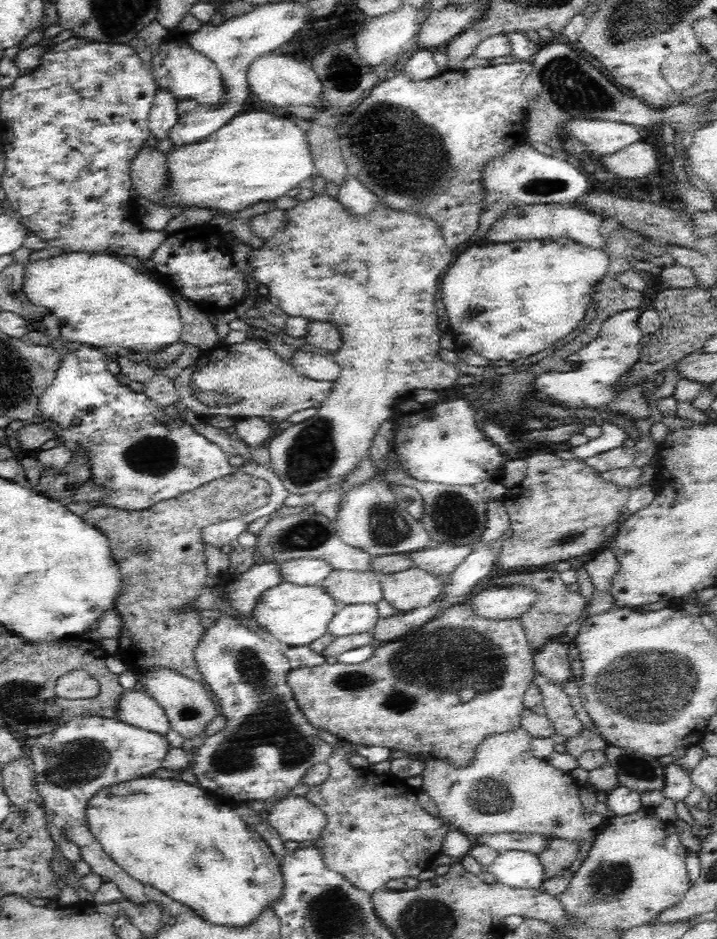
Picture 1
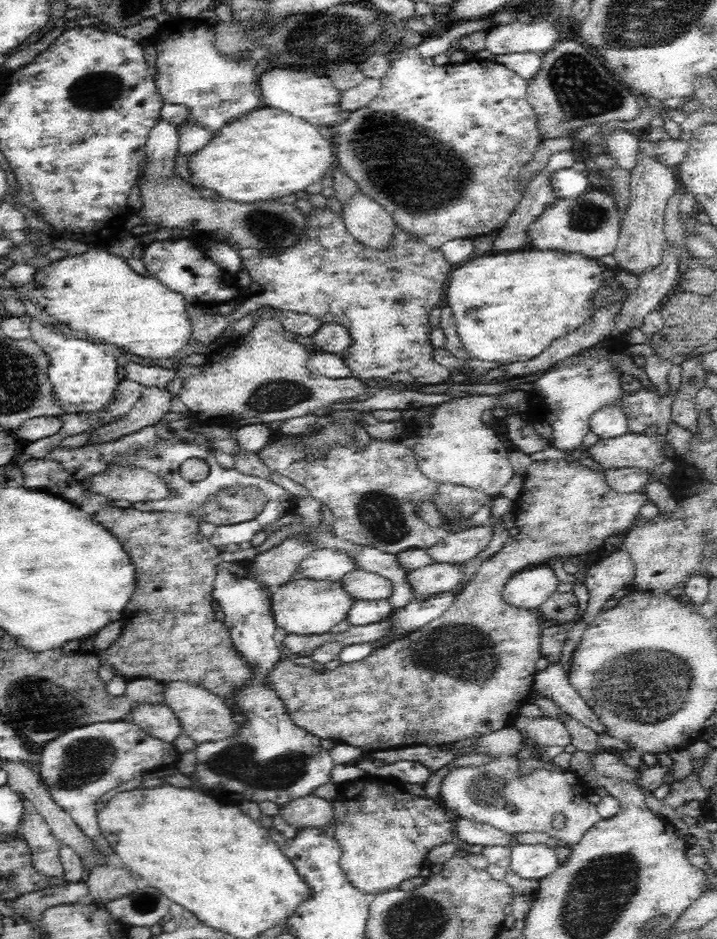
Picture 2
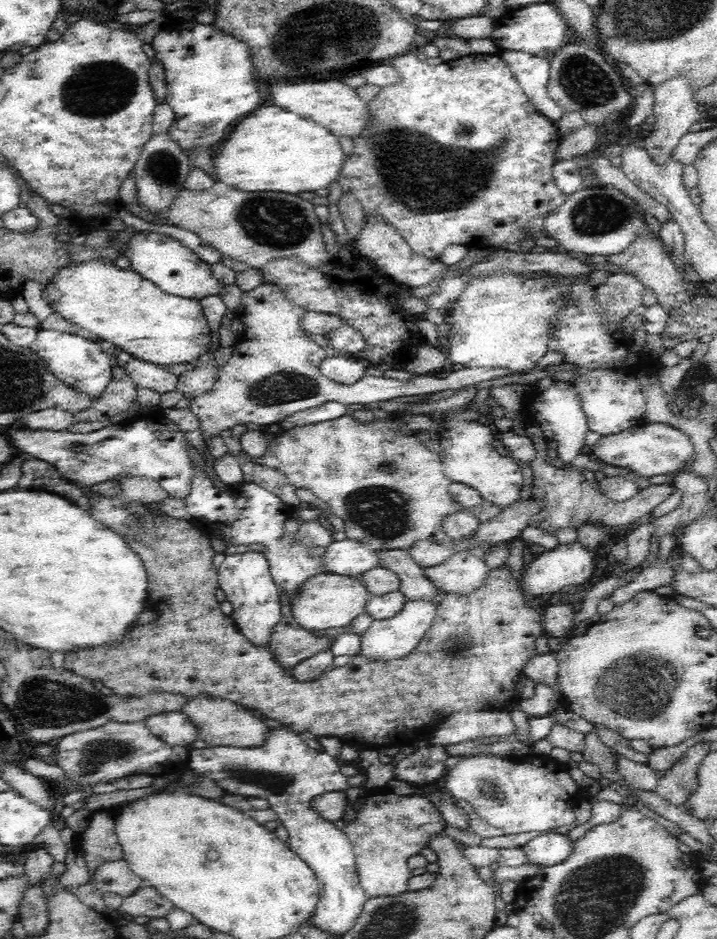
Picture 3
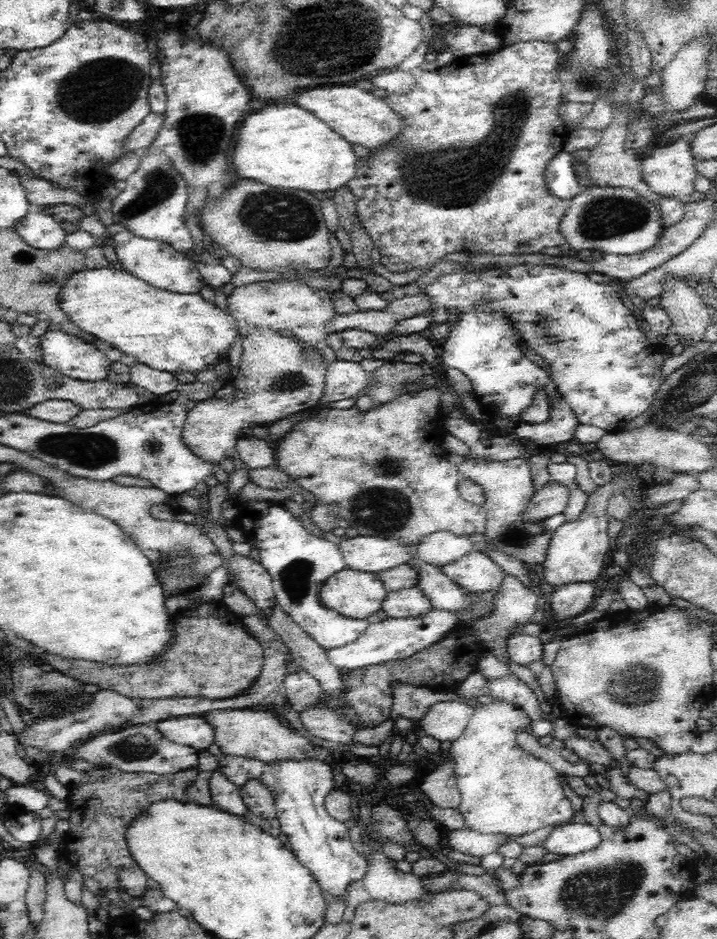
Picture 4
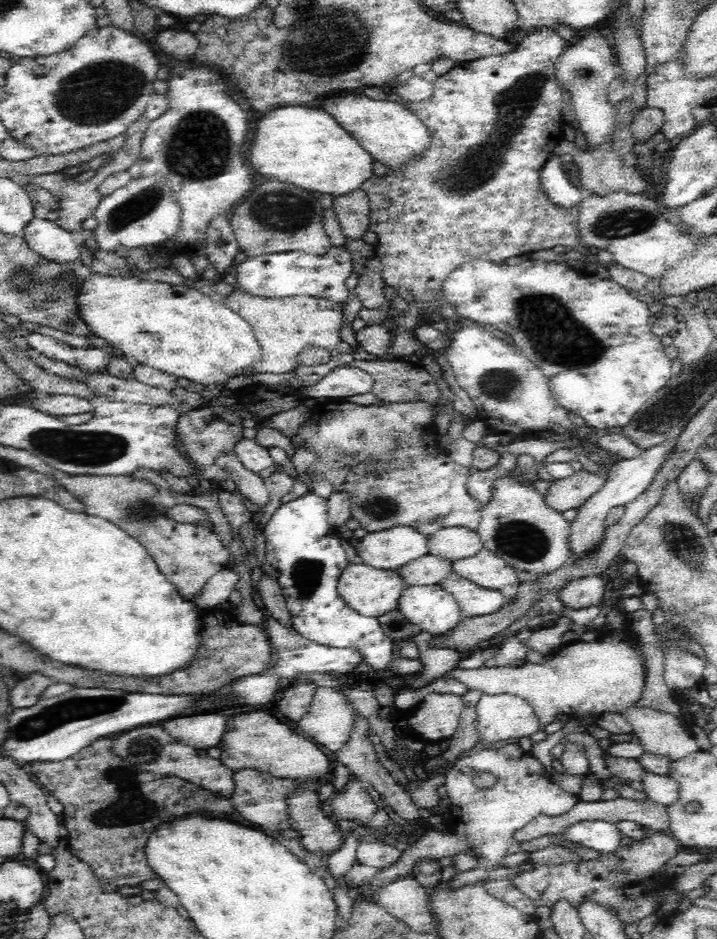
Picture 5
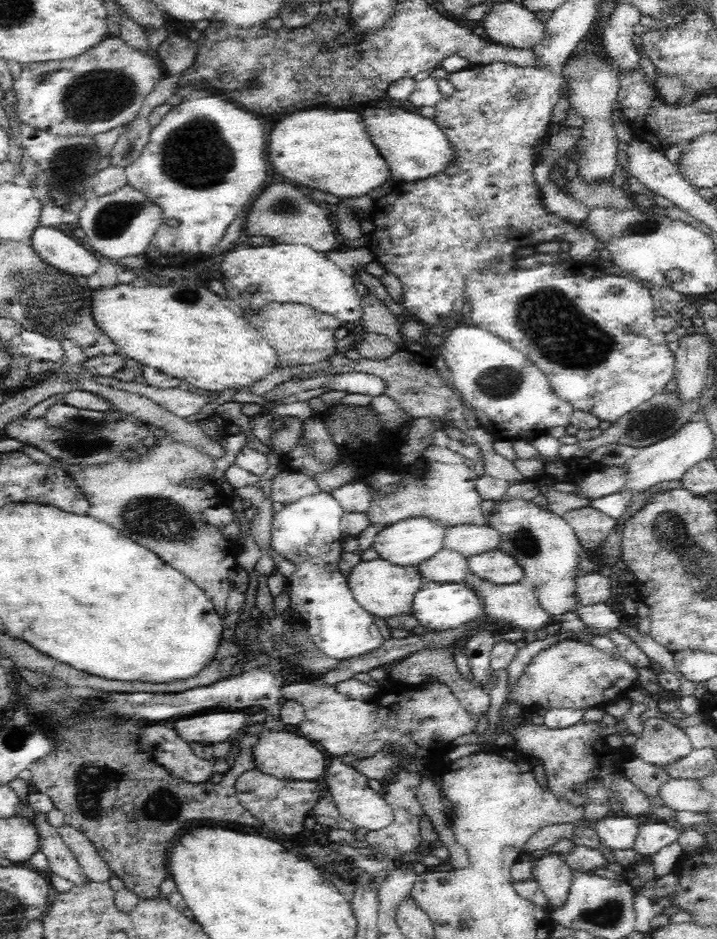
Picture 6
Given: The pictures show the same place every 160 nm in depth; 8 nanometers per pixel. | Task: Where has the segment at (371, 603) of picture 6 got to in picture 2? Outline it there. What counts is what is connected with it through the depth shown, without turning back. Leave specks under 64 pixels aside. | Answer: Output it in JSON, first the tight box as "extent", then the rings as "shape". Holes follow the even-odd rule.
{"extent":[270,578,354,636],"shape":[[[306,578],[290,579],[290,582],[276,587],[272,591],[270,612],[274,624],[285,630],[286,635],[312,636],[327,633],[332,626],[342,622],[352,603],[354,603],[354,599],[350,599],[350,596],[342,591],[342,585],[338,581],[329,582],[326,580],[308,580]]]}

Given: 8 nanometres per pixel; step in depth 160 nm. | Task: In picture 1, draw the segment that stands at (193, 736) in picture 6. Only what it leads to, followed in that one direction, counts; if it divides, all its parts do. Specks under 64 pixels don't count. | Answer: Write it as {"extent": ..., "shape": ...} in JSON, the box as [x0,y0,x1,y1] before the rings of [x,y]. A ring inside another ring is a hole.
{"extent":[115,689,171,735],"shape":[[[140,689],[125,690],[118,697],[115,719],[148,732],[166,735],[171,730],[163,708]]]}

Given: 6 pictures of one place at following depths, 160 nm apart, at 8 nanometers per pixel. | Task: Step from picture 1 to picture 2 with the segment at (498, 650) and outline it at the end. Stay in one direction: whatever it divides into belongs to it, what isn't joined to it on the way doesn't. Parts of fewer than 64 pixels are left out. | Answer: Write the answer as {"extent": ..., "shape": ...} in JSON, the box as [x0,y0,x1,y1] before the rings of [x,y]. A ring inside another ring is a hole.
{"extent":[270,460,649,752],"shape":[[[538,460],[532,461],[528,466],[526,475],[524,476],[523,494],[520,494],[516,500],[513,501],[513,514],[516,516],[516,527],[520,530],[520,534],[509,536],[504,542],[504,546],[481,561],[478,568],[478,574],[473,582],[464,590],[464,593],[441,614],[437,619],[431,620],[428,624],[404,634],[400,638],[394,638],[384,644],[377,645],[377,647],[370,653],[370,656],[352,664],[340,664],[333,670],[314,670],[310,666],[297,665],[290,659],[282,659],[277,668],[274,668],[272,676],[270,676],[270,683],[273,684],[274,691],[278,691],[278,696],[282,701],[286,702],[290,717],[294,719],[294,723],[304,728],[307,732],[313,733],[322,739],[332,739],[340,743],[346,743],[352,746],[357,746],[366,751],[373,752],[378,749],[397,749],[406,748],[410,746],[438,746],[448,747],[453,746],[456,742],[468,738],[476,738],[478,736],[486,735],[488,732],[501,731],[502,728],[513,726],[513,722],[520,714],[520,708],[527,703],[530,698],[535,675],[538,673],[536,669],[536,662],[540,658],[540,641],[541,630],[544,625],[540,620],[536,611],[524,610],[523,608],[512,608],[507,604],[502,603],[500,599],[500,592],[504,588],[507,580],[516,573],[523,571],[528,566],[536,567],[537,565],[545,564],[548,560],[562,559],[565,557],[573,557],[576,554],[588,554],[594,552],[598,546],[606,545],[605,540],[608,536],[624,531],[637,520],[640,514],[640,507],[649,501],[646,494],[642,495],[640,492],[620,493],[614,492],[607,484],[607,479],[604,476],[604,470],[601,468],[588,468],[582,466],[577,460],[568,463],[568,460]]]}

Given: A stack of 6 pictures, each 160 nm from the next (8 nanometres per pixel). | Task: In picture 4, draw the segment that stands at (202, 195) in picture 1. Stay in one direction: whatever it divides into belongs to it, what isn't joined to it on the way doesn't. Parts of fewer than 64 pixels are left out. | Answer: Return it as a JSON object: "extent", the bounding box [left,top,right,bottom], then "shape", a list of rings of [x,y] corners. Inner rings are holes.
{"extent":[229,104,357,192],"shape":[[[270,104],[242,122],[229,154],[229,166],[238,179],[255,180],[274,188],[326,192],[344,186],[354,176],[357,158],[342,136],[310,112],[294,104]]]}

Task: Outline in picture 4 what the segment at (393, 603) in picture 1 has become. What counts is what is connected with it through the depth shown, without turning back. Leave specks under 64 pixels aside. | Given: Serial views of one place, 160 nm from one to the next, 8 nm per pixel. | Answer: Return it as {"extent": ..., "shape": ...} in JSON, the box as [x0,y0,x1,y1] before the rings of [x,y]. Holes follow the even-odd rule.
{"extent":[439,551,504,593],"shape":[[[468,551],[458,560],[439,567],[446,578],[466,592],[484,593],[499,588],[504,570],[480,551]]]}

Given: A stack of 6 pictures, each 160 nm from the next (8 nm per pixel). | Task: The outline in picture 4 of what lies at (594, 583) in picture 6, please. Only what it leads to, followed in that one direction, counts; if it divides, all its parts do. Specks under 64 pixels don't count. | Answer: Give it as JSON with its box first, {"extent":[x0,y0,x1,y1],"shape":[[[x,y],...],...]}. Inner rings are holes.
{"extent":[548,583,596,622],"shape":[[[579,583],[556,588],[548,609],[552,612],[552,620],[566,622],[596,602],[596,592],[592,583]]]}

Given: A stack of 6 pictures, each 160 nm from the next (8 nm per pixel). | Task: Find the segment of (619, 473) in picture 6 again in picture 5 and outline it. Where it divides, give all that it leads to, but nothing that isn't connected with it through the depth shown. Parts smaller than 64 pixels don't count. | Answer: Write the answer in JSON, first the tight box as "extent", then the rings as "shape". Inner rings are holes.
{"extent":[544,464,609,514],"shape":[[[605,464],[601,466],[600,472],[592,473],[582,469],[569,478],[552,482],[544,496],[546,505],[560,514],[578,508],[600,490],[600,486],[606,482],[608,471],[609,465]]]}

